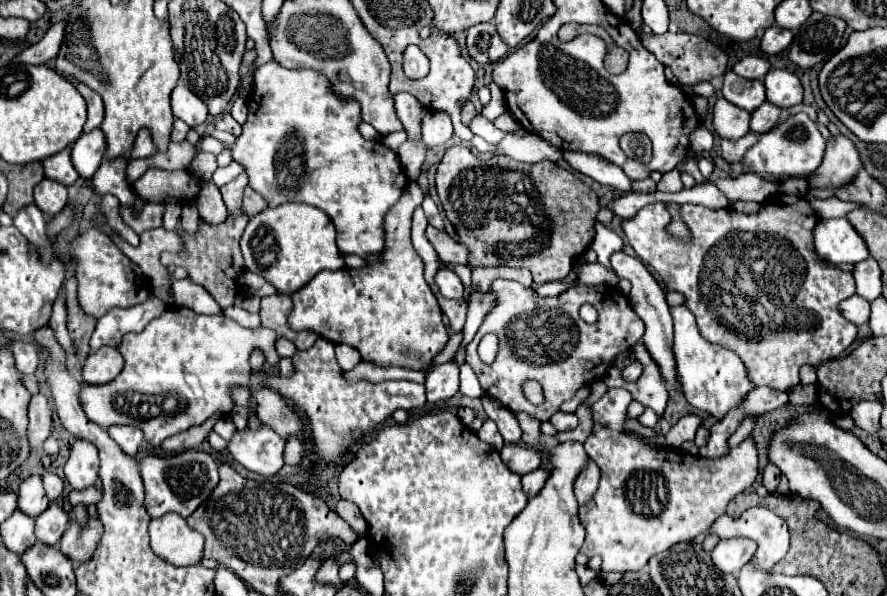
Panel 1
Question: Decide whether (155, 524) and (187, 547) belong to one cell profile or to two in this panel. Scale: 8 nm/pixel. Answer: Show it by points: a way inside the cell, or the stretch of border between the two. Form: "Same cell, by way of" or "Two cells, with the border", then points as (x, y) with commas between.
Same cell, by way of (157, 535)

